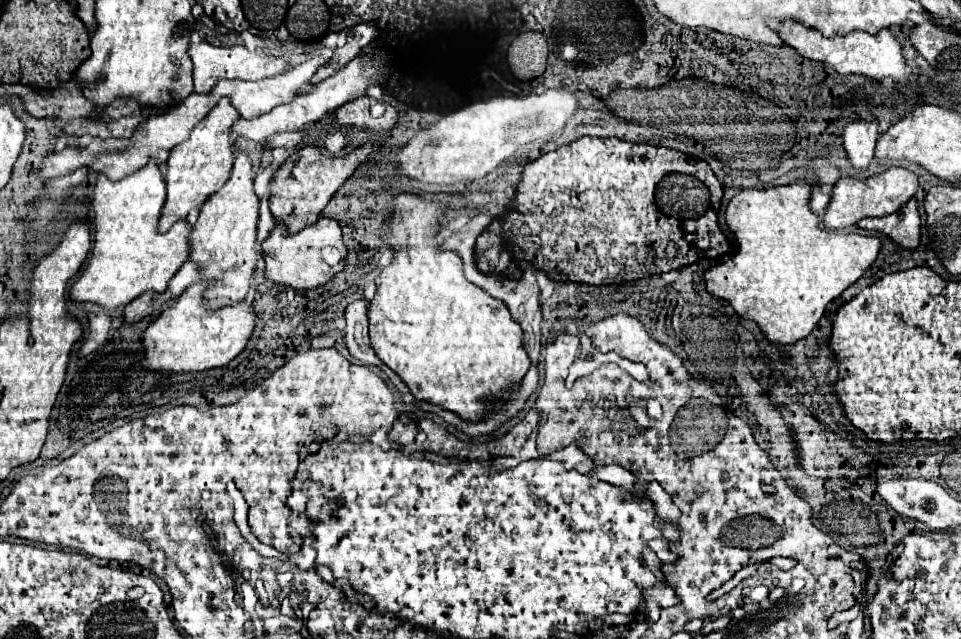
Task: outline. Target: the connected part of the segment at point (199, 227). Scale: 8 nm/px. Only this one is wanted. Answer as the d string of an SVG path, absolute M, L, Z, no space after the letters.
M238 152L230 180L204 202L190 236L190 258L204 268L204 278L212 280L206 290L208 308L236 304L248 296L250 276L256 266L256 224L258 196L254 192L254 166L246 152Z

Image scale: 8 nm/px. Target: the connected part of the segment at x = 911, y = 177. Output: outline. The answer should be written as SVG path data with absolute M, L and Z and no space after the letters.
M890 166L884 172L874 174L866 180L844 176L834 184L832 200L824 214L824 224L826 228L846 228L868 216L886 216L890 212L896 212L902 204L906 204L906 200L914 196L916 188L918 188L918 176L902 166Z

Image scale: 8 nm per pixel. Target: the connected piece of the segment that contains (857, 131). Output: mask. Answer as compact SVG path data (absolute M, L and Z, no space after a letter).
M854 120L844 128L844 148L848 152L850 162L856 168L866 168L874 158L874 148L878 140L878 120Z

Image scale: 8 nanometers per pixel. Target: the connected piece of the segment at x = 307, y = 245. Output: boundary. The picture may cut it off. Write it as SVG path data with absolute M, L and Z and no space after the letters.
M320 216L312 226L306 226L300 232L288 232L286 224L278 222L262 242L262 252L266 260L266 278L296 290L308 290L326 284L336 272L344 268L346 246L342 242L338 220Z

